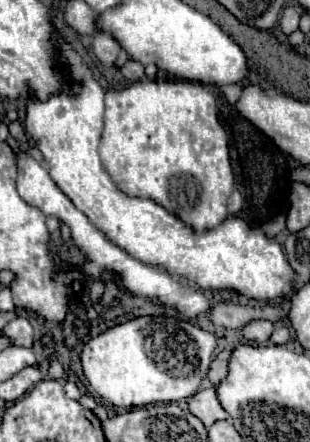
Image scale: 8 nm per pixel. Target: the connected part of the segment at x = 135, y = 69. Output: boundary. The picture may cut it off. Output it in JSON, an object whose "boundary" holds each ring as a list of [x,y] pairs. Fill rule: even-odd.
{"boundary":[[[128,60],[128,62],[126,62],[122,68],[120,68],[120,72],[122,72],[122,76],[124,76],[126,80],[136,82],[136,80],[140,80],[140,78],[144,76],[144,66],[142,66],[140,62]]]}

